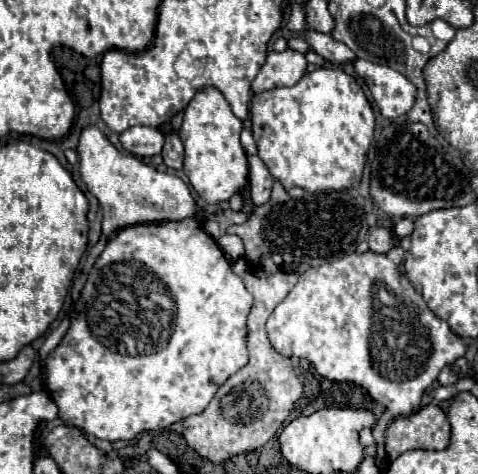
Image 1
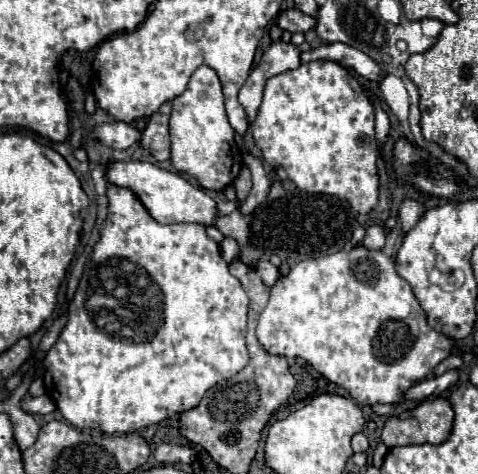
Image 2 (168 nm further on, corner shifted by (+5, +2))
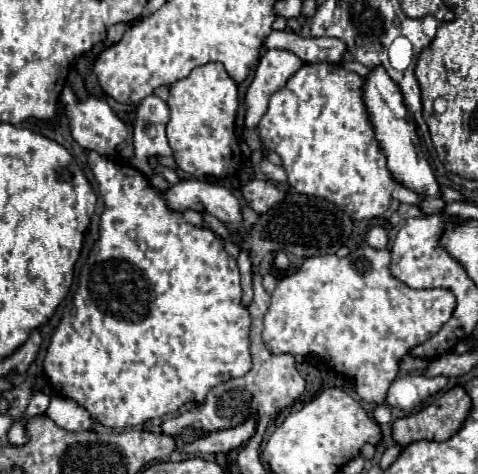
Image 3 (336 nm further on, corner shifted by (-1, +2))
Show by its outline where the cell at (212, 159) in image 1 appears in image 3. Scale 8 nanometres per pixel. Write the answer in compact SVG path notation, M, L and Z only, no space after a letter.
M208 62L192 70L192 74L170 86L170 122L168 142L174 152L178 168L192 176L214 176L226 178L240 170L242 152L234 132L238 88L236 82L226 74L218 62Z

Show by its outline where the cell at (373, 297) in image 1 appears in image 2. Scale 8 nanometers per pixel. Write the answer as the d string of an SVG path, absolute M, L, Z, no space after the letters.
M364 246L298 262L290 274L278 280L270 290L270 302L260 314L256 336L268 354L304 358L322 376L346 388L350 396L364 406L398 402L400 392L428 378L432 370L452 354L454 344L444 334L430 330L426 312L412 294L410 284L396 274L394 262L384 252L366 250Z

